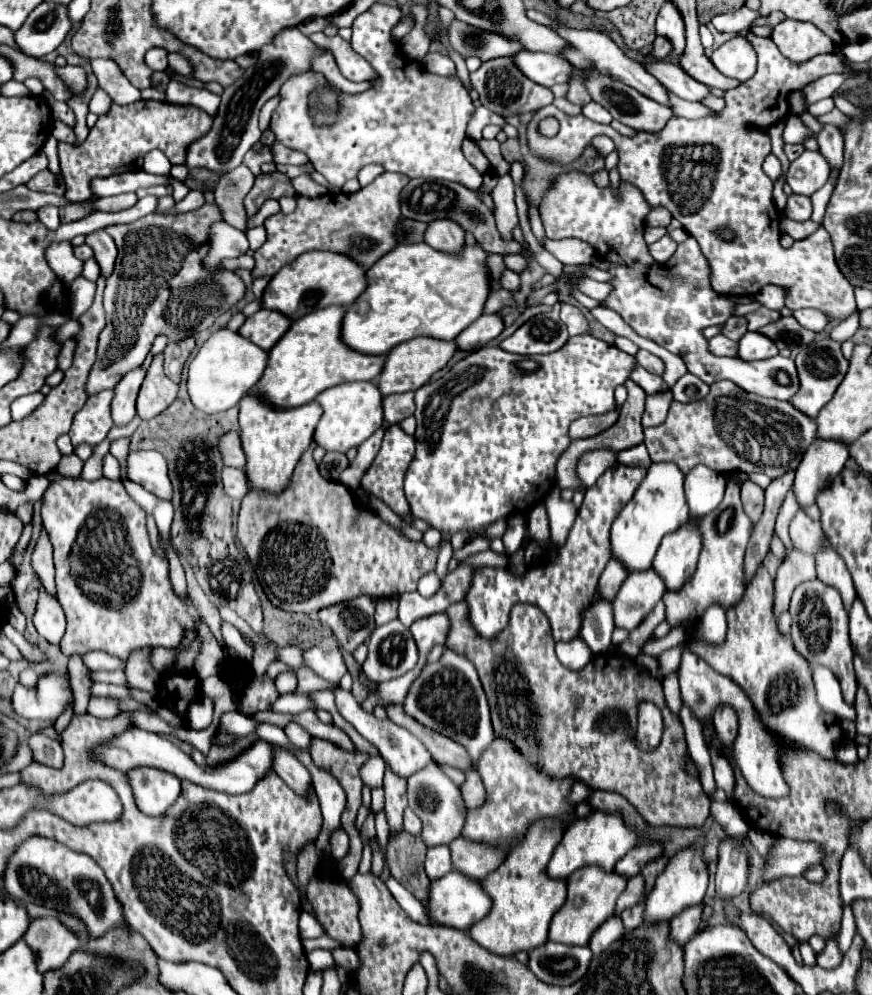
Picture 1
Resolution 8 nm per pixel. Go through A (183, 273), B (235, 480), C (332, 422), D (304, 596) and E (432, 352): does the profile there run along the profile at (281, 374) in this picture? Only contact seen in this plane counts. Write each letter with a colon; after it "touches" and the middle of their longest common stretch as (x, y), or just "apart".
A: apart
B: apart
C: touches (342, 383)
D: apart
E: touches (382, 369)

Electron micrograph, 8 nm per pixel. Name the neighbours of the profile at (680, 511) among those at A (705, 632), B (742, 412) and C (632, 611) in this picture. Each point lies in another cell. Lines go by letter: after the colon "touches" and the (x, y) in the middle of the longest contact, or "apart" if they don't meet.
A: apart
B: touches (673, 463)
C: touches (639, 571)

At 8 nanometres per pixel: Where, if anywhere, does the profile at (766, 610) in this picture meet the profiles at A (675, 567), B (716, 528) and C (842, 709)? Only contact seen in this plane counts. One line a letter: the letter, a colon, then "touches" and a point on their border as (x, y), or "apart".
A: apart
B: touches (739, 600)
C: touches (817, 700)

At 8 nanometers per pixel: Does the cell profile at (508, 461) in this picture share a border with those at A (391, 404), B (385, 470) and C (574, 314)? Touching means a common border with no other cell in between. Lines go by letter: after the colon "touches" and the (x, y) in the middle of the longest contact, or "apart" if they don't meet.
A: touches (414, 403)
B: touches (404, 477)
C: touches (579, 334)

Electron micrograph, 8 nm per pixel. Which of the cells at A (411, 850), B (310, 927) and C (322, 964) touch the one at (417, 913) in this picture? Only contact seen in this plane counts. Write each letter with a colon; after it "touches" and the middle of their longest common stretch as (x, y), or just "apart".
A: touches (408, 891)
B: apart
C: apart

